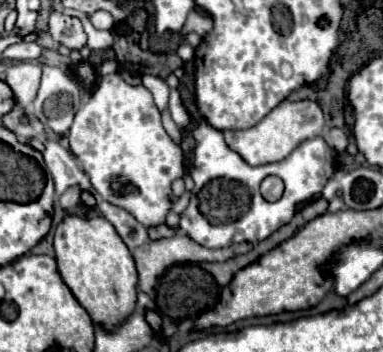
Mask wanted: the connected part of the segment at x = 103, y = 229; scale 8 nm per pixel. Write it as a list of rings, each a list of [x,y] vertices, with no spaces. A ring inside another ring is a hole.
[[[67,215],[55,229],[53,247],[61,279],[95,323],[107,329],[117,327],[135,309],[135,261],[115,227],[105,217]]]

